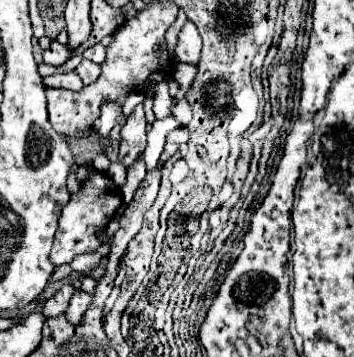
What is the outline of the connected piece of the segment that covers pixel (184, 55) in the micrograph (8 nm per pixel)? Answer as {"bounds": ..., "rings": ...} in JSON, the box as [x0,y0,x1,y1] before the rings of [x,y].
{"bounds":[176,21,202,65],"rings":[[[188,21],[180,35],[178,35],[178,45],[176,45],[176,57],[180,63],[188,65],[198,65],[200,63],[200,51],[202,51],[202,39],[198,35],[198,29],[192,21]]]}

